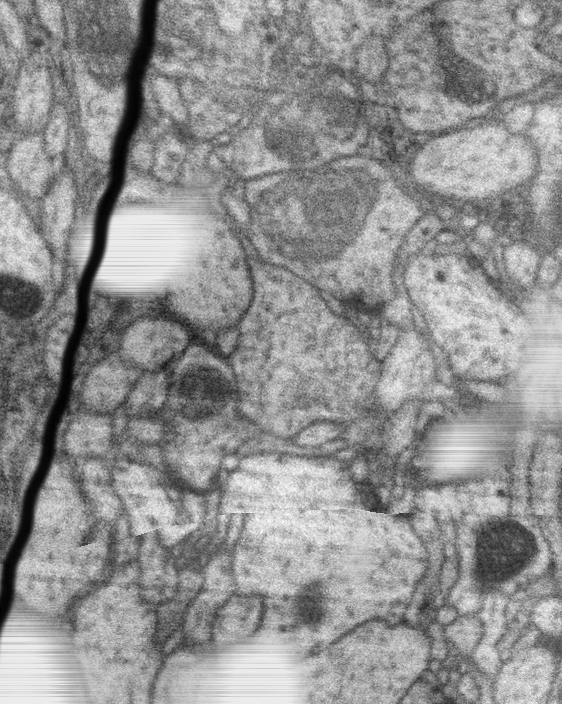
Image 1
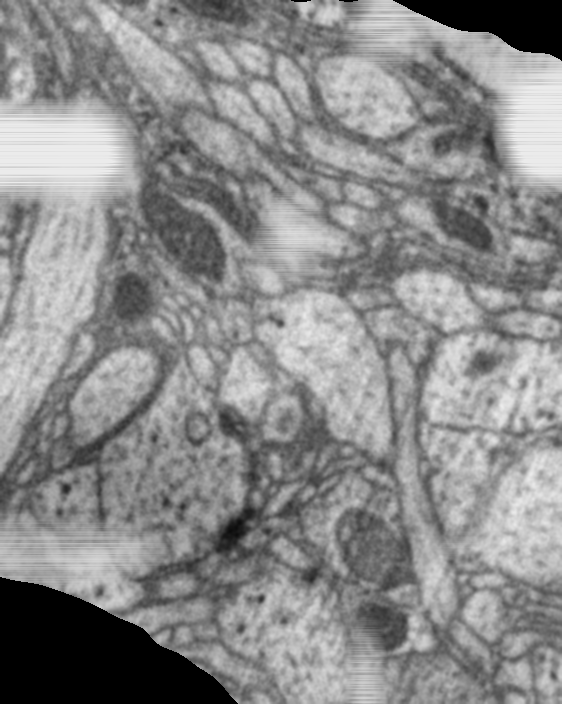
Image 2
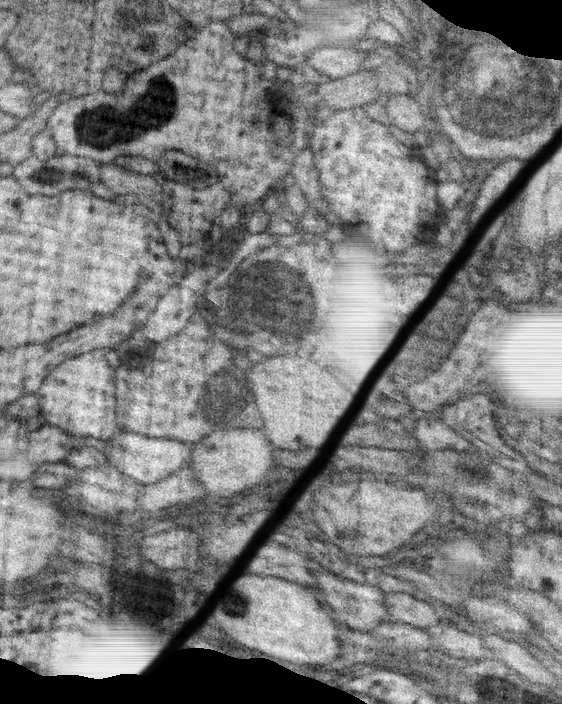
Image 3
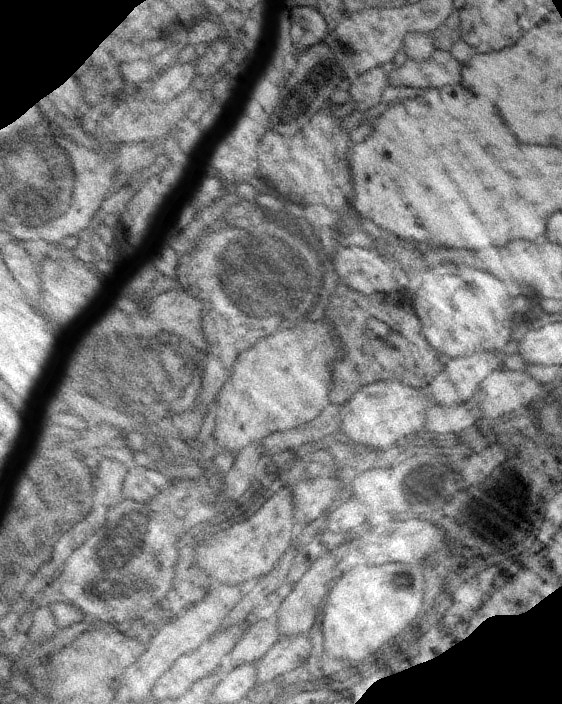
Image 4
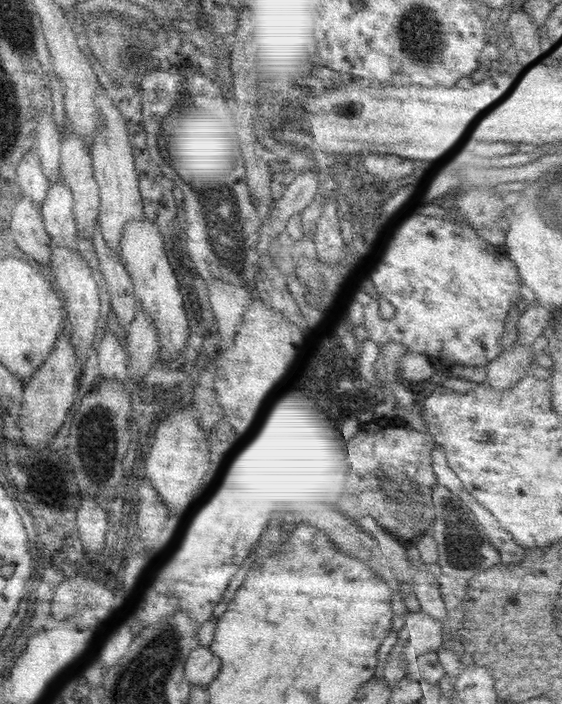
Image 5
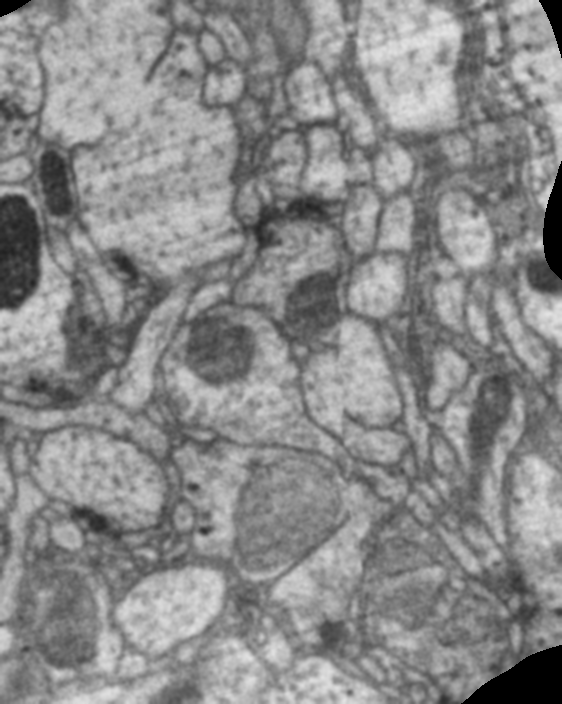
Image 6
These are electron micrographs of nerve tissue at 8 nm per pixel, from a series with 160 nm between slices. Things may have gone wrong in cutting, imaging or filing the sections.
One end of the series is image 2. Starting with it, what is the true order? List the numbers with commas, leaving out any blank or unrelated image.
2, 5, 4, 3, 6, 1

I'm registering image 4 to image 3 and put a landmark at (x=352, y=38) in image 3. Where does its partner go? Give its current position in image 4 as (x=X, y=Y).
(x=133, y=83)

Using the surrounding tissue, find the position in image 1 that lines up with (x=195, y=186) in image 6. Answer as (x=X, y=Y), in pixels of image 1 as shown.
(x=296, y=551)

